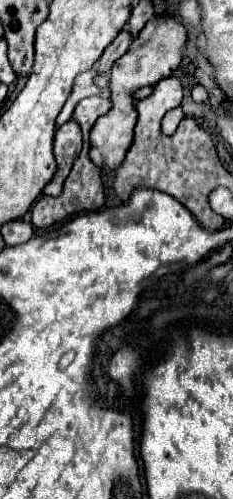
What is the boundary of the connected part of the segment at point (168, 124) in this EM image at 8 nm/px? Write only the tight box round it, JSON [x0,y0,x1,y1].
[161,107,183,135]

